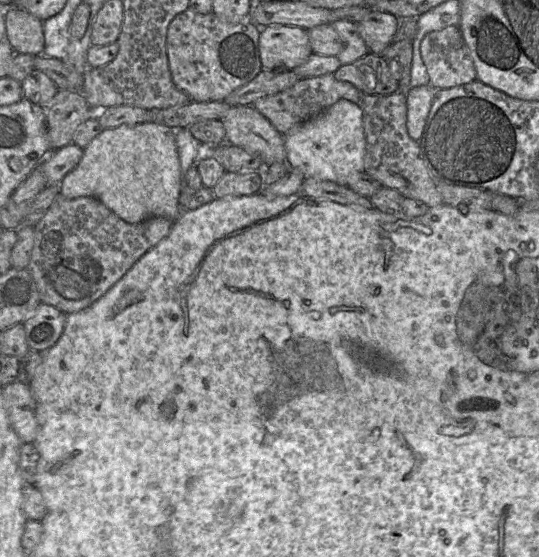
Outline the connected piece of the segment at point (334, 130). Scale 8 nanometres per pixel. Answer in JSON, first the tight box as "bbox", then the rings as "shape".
{"bbox":[284,99,366,185],"shape":[[[342,99],[320,114],[298,124],[284,135],[286,162],[290,169],[299,170],[305,178],[315,178],[347,185],[349,178],[364,172],[366,138],[363,126],[363,111],[356,104]]]}

